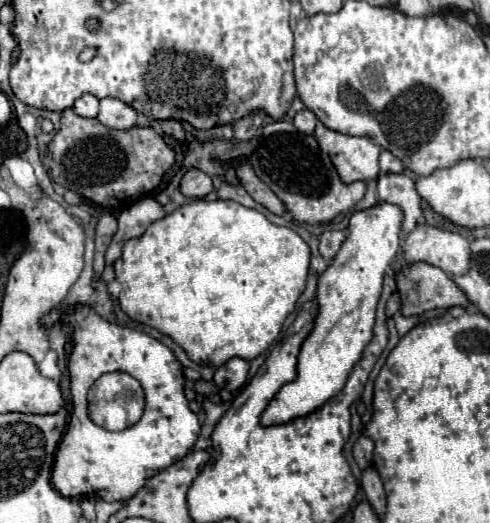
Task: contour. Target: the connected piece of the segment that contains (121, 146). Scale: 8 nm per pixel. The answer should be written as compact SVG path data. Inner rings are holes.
M67 108L67 110L63 110L61 128L53 136L43 164L49 168L51 178L57 184L65 186L67 190L81 194L85 200L89 200L97 206L125 210L125 208L133 206L135 202L147 198L157 188L163 174L175 164L175 150L153 128L133 126L133 128L121 132L121 130L113 130L113 128L99 124L97 118L81 118L81 116L73 114L71 108Z

